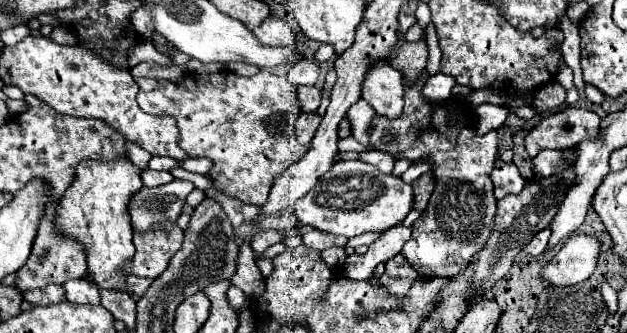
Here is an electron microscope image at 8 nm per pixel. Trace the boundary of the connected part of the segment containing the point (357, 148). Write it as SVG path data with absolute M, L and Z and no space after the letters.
M349 136L349 138L345 138L345 140L339 140L339 150L341 150L341 152L349 152L349 150L353 150L353 152L365 152L365 150L377 150L377 148L371 146L371 144L365 148L365 146L359 144L355 138Z

